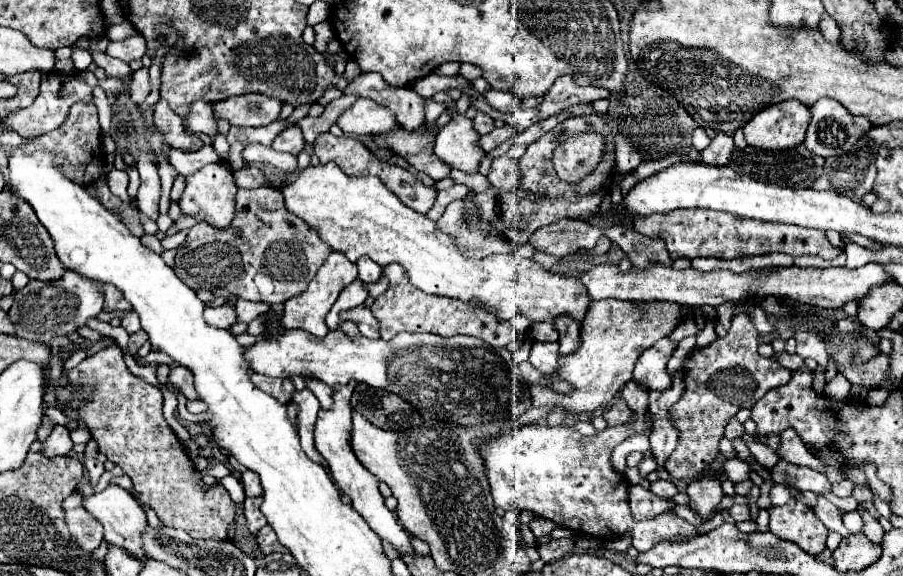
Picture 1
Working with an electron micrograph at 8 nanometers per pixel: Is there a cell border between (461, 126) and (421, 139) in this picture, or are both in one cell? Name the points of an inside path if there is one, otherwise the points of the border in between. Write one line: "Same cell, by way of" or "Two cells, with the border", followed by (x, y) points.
Two cells, with the border (451, 169), (448, 164), (442, 162), (436, 156), (433, 147), (440, 128), (443, 128), (452, 121), (455, 111)

